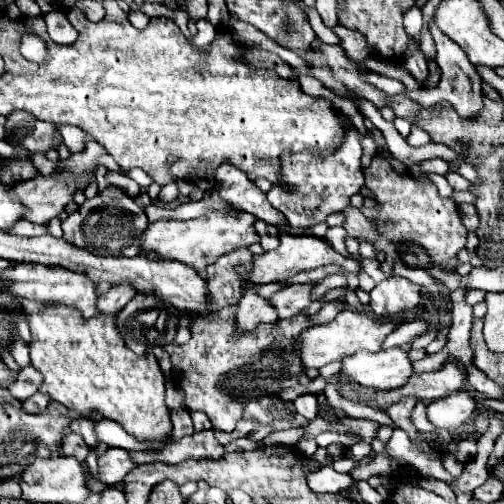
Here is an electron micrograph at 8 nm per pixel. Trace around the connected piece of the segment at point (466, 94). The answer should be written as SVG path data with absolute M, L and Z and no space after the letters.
M434 20L430 22L430 32L434 36L434 42L436 42L436 50L438 50L438 56L436 56L436 64L440 66L442 70L442 78L438 82L436 88L432 88L432 94L434 94L434 104L440 102L440 100L446 100L452 104L452 108L458 112L460 118L464 120L472 120L476 118L482 108L484 108L484 102L482 102L482 90L480 90L480 84L482 84L482 76L478 74L478 70L474 68L474 64L470 64L470 60L466 58L466 54L462 52L462 48L450 40L448 36L444 36L438 26L434 24Z

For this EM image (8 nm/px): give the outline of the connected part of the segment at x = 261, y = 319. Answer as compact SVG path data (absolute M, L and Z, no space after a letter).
M248 288L244 290L244 296L238 302L234 320L236 320L236 332L244 334L244 332L252 332L258 324L278 322L278 314L266 302L266 298L260 298L252 288Z

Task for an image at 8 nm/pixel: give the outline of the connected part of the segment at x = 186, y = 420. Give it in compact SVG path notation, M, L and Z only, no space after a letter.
M172 410L172 422L174 422L174 436L170 442L176 442L180 440L182 436L188 436L194 432L192 428L192 418L188 414L188 410Z

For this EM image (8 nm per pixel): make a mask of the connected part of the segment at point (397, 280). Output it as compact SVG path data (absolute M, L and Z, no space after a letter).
M390 276L370 292L370 308L376 318L396 320L420 304L420 286L402 276Z

